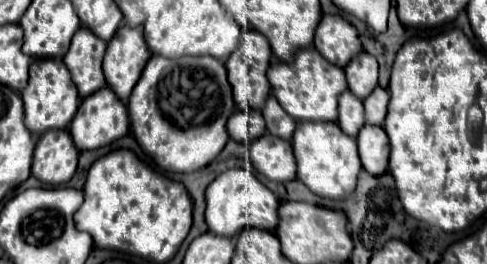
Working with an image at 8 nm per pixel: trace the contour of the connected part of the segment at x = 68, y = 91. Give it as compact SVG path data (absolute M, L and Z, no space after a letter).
M33 59L29 67L29 83L21 93L25 103L25 127L31 133L43 135L49 129L67 129L77 107L79 107L79 91L69 75L69 69L61 59Z

